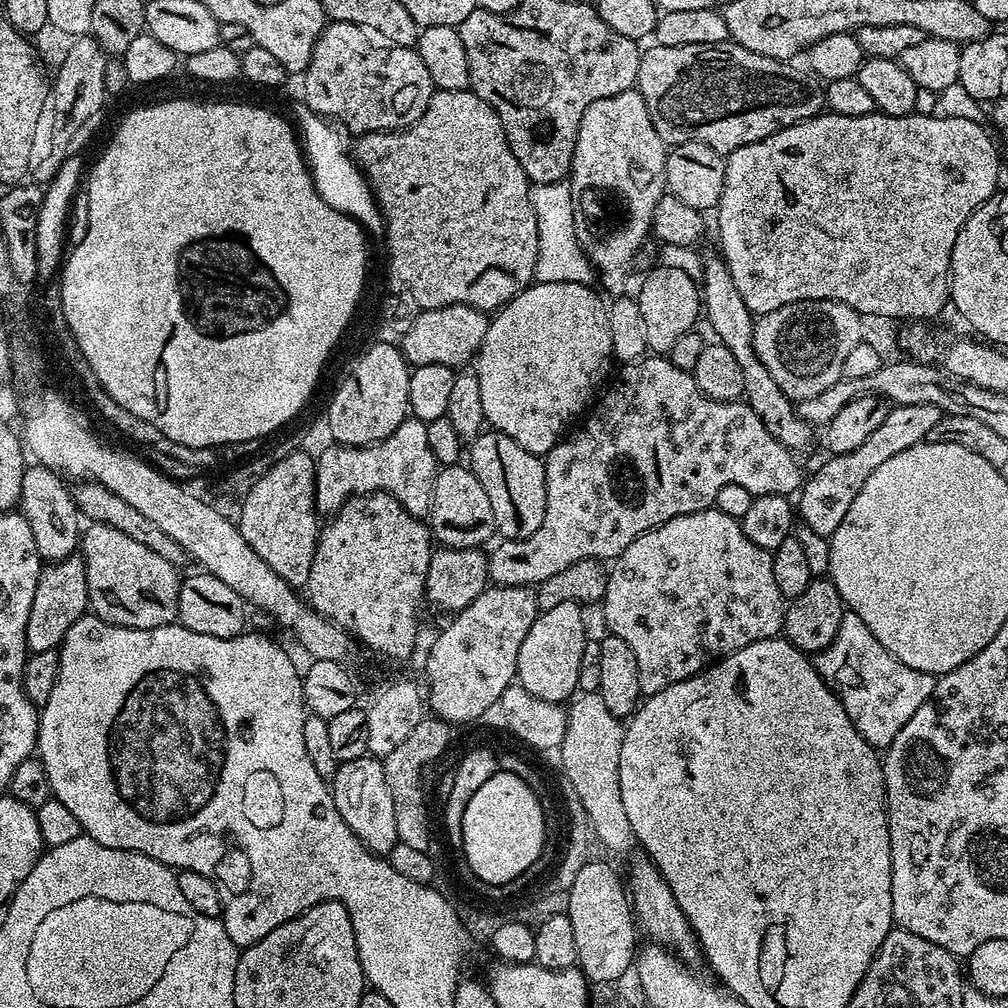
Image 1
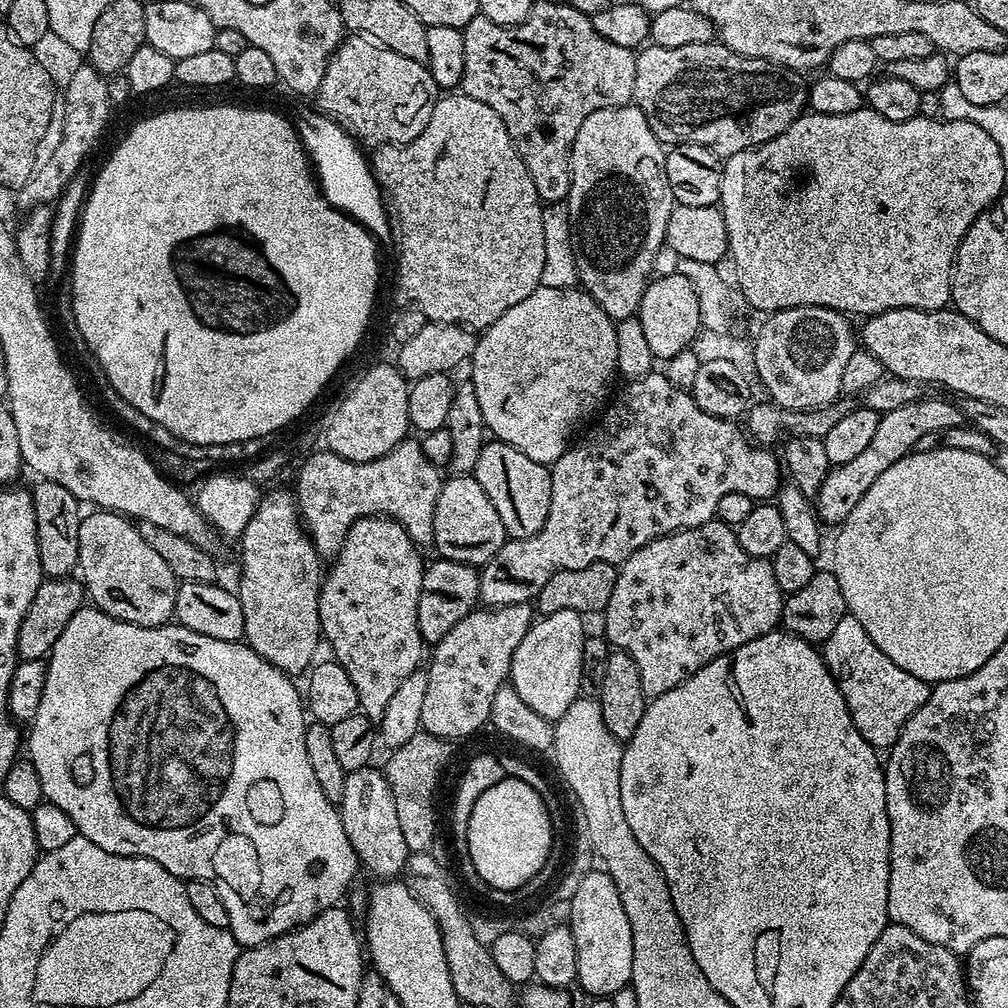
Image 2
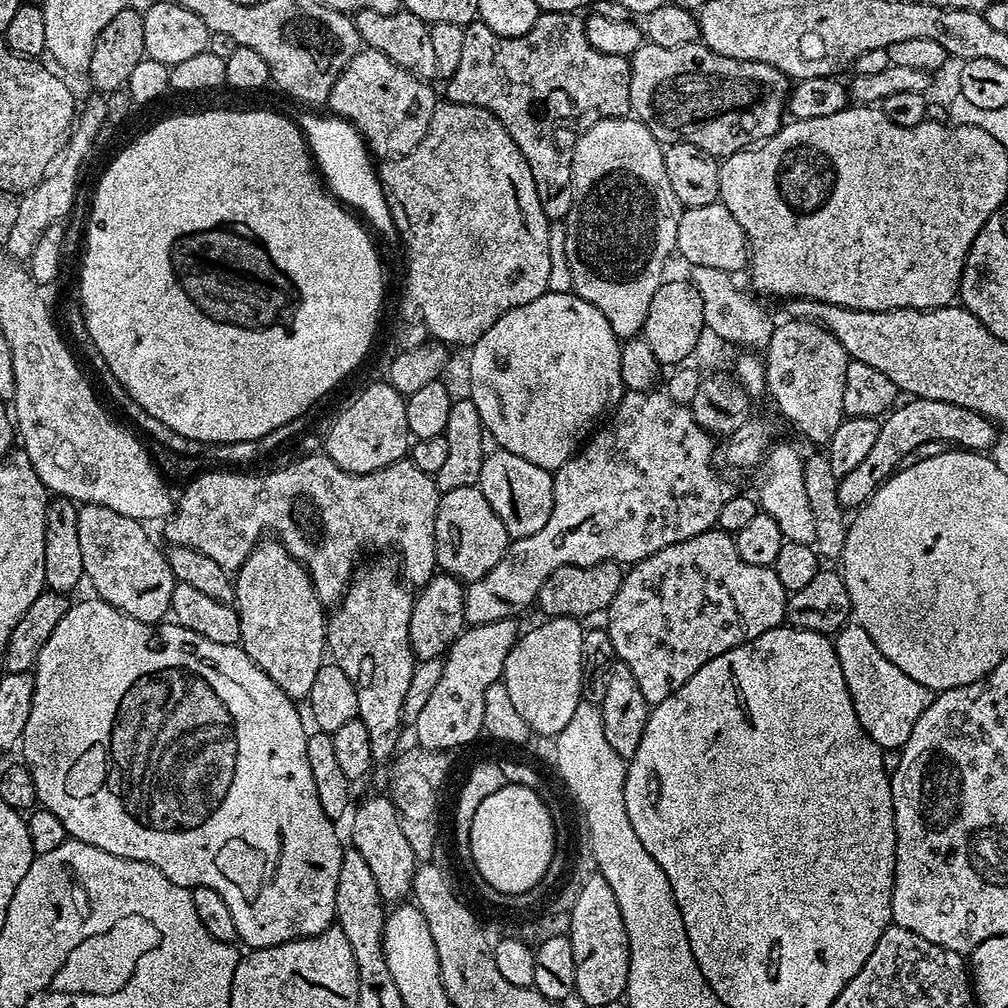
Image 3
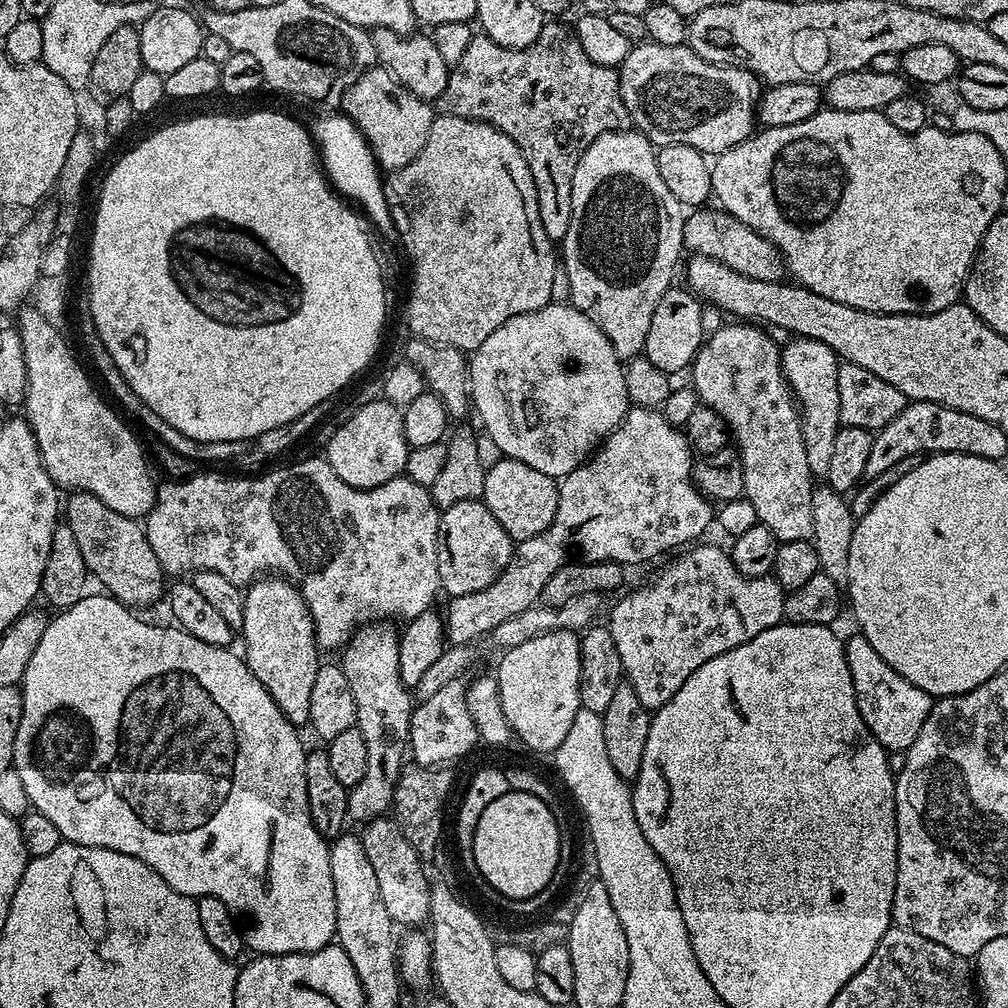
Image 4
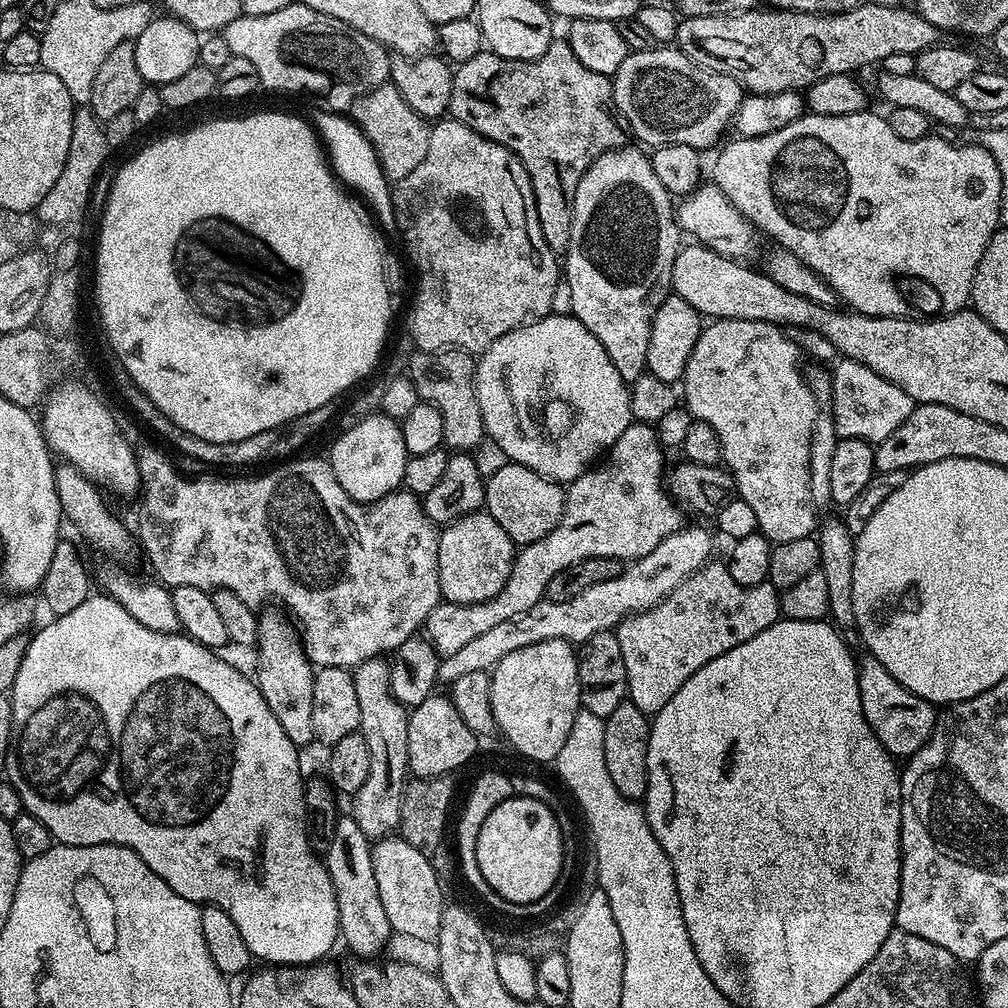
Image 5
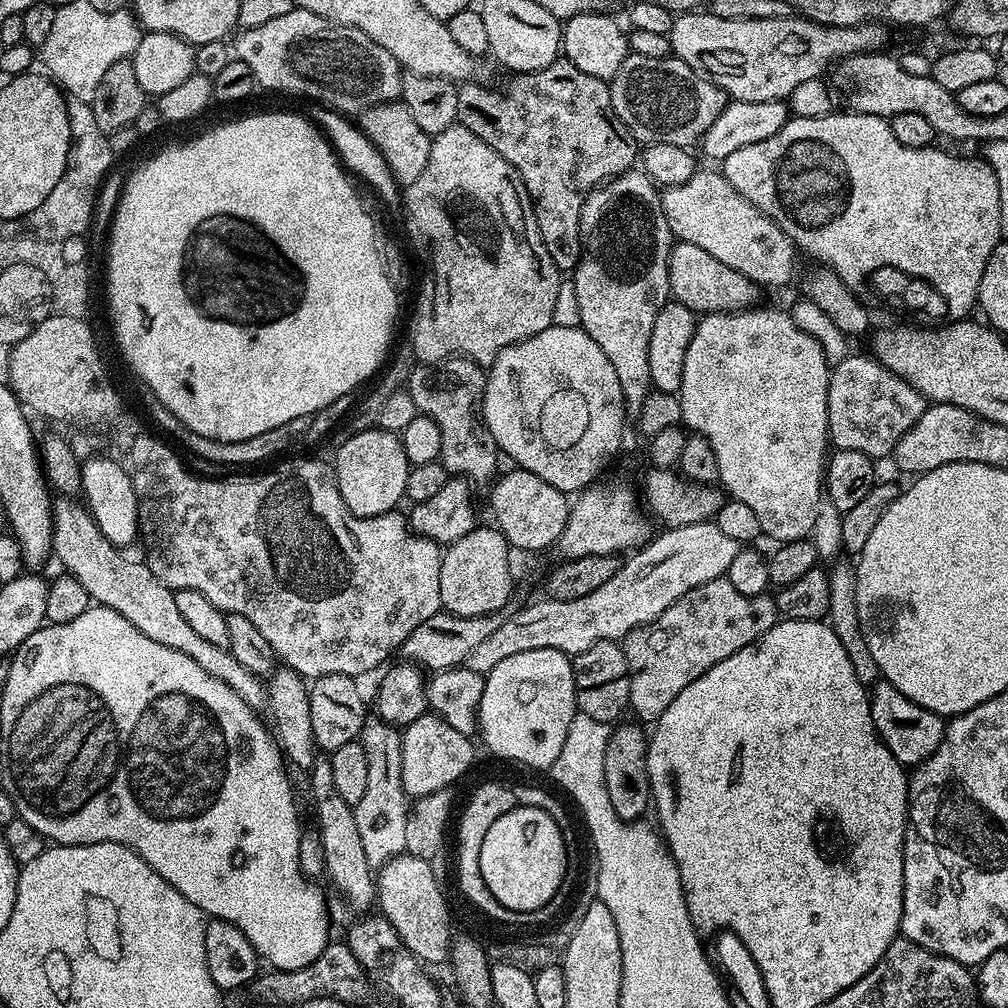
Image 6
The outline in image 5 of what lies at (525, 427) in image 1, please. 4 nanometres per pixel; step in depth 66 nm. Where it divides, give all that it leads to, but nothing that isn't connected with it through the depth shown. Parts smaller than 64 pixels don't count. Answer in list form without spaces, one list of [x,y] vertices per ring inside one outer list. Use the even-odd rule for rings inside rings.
[[[549,314],[540,320],[533,320],[530,324],[523,324],[520,328],[502,334],[502,338],[498,338],[489,348],[479,353],[475,361],[475,388],[487,439],[493,440],[500,447],[500,452],[504,455],[503,459],[526,466],[537,472],[539,476],[544,476],[547,480],[554,480],[561,486],[571,484],[583,472],[593,467],[608,449],[614,446],[614,442],[622,438],[622,430],[626,430],[634,422],[629,385],[622,378],[622,374],[614,370],[614,362],[610,362],[606,350],[602,350],[602,342],[598,342],[598,338],[594,338],[594,334],[590,334],[590,330],[586,330],[586,326],[582,326],[582,322],[578,322],[578,318],[571,314]]]

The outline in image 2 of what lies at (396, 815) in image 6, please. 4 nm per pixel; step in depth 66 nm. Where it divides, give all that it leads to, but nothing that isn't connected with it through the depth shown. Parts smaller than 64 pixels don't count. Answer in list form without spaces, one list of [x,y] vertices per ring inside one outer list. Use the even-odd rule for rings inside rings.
[[[364,516],[350,526],[343,546],[329,563],[333,564],[327,565],[320,587],[318,614],[321,633],[327,638],[329,636],[331,655],[344,667],[346,674],[350,674],[350,682],[354,682],[354,690],[358,690],[359,711],[373,722],[380,721],[382,714],[386,714],[386,706],[390,698],[394,698],[398,686],[418,671],[426,656],[426,645],[418,630],[418,602],[426,567],[426,560],[420,557],[420,552],[398,521],[389,520],[387,516]]]

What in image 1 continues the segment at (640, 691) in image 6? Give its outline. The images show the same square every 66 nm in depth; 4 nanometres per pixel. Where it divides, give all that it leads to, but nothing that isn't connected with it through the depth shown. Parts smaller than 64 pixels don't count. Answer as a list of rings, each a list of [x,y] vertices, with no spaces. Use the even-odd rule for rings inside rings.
[[[714,506],[704,508],[701,512],[691,512],[690,514],[682,514],[678,518],[670,518],[670,522],[660,524],[656,528],[651,528],[651,530],[646,534],[642,534],[638,538],[634,538],[634,542],[630,542],[630,546],[626,546],[626,550],[622,550],[622,554],[611,561],[608,581],[606,582],[606,594],[602,601],[602,609],[604,608],[604,624],[608,627],[605,629],[607,629],[611,635],[622,638],[622,642],[626,642],[626,646],[630,646],[630,650],[634,650],[634,658],[638,658],[638,686],[645,697],[658,694],[658,690],[666,690],[666,686],[674,686],[674,682],[682,682],[686,678],[698,675],[699,672],[704,671],[705,668],[715,664],[717,660],[722,660],[725,656],[733,656],[738,650],[742,650],[754,642],[779,637],[784,626],[785,607],[786,601],[784,599],[784,595],[778,590],[778,582],[774,582],[774,562],[772,561],[772,553],[767,552],[762,546],[756,546],[754,542],[746,536],[738,520],[730,518],[730,514],[722,514],[722,510],[718,510]]]

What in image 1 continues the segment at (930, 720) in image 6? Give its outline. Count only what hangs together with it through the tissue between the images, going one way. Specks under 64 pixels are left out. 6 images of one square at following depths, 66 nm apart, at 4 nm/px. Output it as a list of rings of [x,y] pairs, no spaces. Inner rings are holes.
[[[845,611],[844,615],[848,618],[848,628],[844,628],[844,632],[838,632],[834,642],[815,653],[811,657],[811,661],[818,670],[818,674],[842,702],[842,706],[846,710],[850,722],[858,730],[858,734],[862,734],[862,738],[866,738],[866,742],[873,748],[887,750],[894,742],[898,730],[902,730],[902,726],[906,726],[906,722],[910,722],[910,718],[914,718],[918,706],[922,706],[922,702],[926,702],[926,698],[930,698],[937,677],[932,676],[929,672],[914,670],[910,666],[906,666],[906,662],[898,662],[898,658],[894,658],[894,654],[890,654],[890,650],[886,650],[886,646],[882,646],[882,642],[878,642],[878,638],[874,638],[874,634],[870,634],[866,622],[862,622],[862,618],[858,618],[858,614]]]

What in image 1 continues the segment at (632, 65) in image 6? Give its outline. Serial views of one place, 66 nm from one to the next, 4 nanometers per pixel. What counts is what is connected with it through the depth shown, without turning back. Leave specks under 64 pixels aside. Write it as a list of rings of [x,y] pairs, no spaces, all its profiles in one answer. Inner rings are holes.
[[[731,42],[710,46],[656,44],[649,52],[647,49],[641,55],[636,88],[642,94],[650,110],[650,118],[665,145],[675,146],[693,140],[710,146],[718,153],[727,154],[742,146],[762,142],[783,128],[800,124],[804,120],[813,120],[825,111],[825,89],[803,71],[795,72],[792,66],[783,60],[754,54],[754,50],[746,50],[742,45]]]

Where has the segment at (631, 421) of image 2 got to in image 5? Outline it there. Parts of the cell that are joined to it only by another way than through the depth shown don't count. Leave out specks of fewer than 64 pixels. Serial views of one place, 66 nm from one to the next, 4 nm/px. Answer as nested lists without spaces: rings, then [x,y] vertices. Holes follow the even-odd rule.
[[[633,422],[629,428],[622,430],[622,438],[618,438],[618,442],[614,442],[614,446],[608,449],[602,463],[589,468],[577,480],[567,485],[564,509],[558,526],[554,526],[554,530],[550,530],[546,538],[538,538],[538,542],[523,545],[515,553],[515,560],[506,584],[498,594],[494,595],[494,598],[468,605],[441,602],[434,606],[434,610],[430,610],[423,631],[436,653],[442,658],[455,654],[462,646],[466,646],[473,638],[486,634],[486,630],[490,630],[493,626],[499,626],[518,614],[526,614],[530,606],[545,599],[550,578],[566,570],[566,566],[574,566],[574,562],[582,562],[586,558],[618,558],[621,562],[641,560],[666,538],[679,532],[686,516],[680,505],[675,503],[666,491],[664,455],[666,455],[665,449],[661,447],[657,439],[657,429],[653,425]]]

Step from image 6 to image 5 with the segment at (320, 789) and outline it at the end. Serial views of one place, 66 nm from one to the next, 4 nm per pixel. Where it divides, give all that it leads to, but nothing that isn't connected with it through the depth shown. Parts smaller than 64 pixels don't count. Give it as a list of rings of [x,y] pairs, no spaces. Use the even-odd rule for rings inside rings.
[[[340,814],[336,817],[336,829],[332,835],[331,840],[327,841],[326,848],[328,848],[328,856],[323,857],[324,867],[327,868],[330,874],[330,882],[332,883],[332,895],[334,897],[334,916],[338,921],[338,928],[340,924],[340,932],[344,935],[344,944],[353,953],[351,954],[356,958],[376,958],[376,955],[383,950],[388,944],[388,939],[393,939],[394,933],[390,922],[386,918],[386,909],[382,907],[382,898],[378,898],[378,882],[374,878],[374,862],[372,861],[372,844],[366,834],[362,834],[362,830],[358,830],[358,822],[354,822],[351,814]]]

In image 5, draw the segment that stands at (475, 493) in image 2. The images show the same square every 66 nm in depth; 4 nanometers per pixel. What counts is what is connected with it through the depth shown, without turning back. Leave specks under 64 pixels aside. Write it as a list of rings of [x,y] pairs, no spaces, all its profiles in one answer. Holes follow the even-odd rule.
[[[481,510],[454,523],[445,525],[439,538],[439,590],[441,599],[450,604],[477,604],[488,601],[502,590],[509,577],[512,564],[515,560],[516,545],[506,530],[496,522],[487,511]]]

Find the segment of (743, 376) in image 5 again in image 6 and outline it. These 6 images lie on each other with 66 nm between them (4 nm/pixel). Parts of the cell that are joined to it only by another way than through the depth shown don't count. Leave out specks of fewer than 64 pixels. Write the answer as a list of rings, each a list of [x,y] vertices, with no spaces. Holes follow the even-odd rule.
[[[753,306],[743,312],[714,312],[705,315],[697,323],[694,338],[690,338],[690,350],[686,350],[686,362],[682,366],[682,386],[678,393],[680,398],[680,419],[692,427],[691,431],[698,436],[704,436],[714,452],[714,462],[718,462],[719,483],[731,499],[746,502],[754,515],[758,517],[761,533],[772,542],[786,540],[803,540],[811,537],[814,526],[815,511],[819,496],[822,493],[824,470],[826,467],[826,453],[830,448],[828,438],[828,407],[826,394],[828,393],[828,374],[830,366],[826,362],[826,354],[822,354],[822,346],[794,326],[791,315],[780,308],[760,308]]]

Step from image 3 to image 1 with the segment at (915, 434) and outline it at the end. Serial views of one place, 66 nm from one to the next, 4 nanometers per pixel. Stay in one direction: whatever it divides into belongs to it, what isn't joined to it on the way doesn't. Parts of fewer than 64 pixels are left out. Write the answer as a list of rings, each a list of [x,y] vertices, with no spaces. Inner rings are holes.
[[[934,406],[893,407],[886,422],[882,422],[882,426],[878,426],[878,430],[874,430],[858,450],[850,450],[850,454],[829,455],[828,461],[813,476],[805,479],[798,493],[798,516],[804,519],[801,520],[803,525],[814,530],[814,534],[832,537],[834,530],[842,526],[842,518],[846,518],[846,510],[850,510],[854,498],[858,498],[858,490],[866,486],[866,478],[870,478],[882,462],[894,458],[894,454],[902,454],[902,450],[910,450],[910,446],[925,443],[930,430],[938,426],[941,415]]]

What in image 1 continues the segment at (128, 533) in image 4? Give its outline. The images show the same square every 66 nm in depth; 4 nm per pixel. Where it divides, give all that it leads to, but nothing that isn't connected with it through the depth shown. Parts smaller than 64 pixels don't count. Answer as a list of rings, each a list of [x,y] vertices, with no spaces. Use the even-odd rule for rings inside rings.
[[[89,523],[82,532],[82,556],[88,567],[86,582],[91,611],[107,624],[150,630],[165,628],[177,619],[181,577],[176,576],[177,569],[162,554],[154,554],[154,550],[134,542],[122,530],[114,530],[114,526]]]

